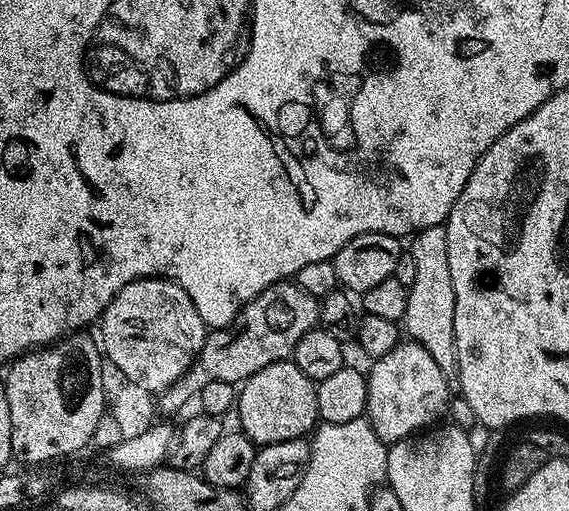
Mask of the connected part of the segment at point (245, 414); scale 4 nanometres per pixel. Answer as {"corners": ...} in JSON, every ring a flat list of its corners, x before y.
{"corners":[[294,362,271,363,239,384,234,415,240,418,239,430,257,445,303,439,320,419,316,383]]}

